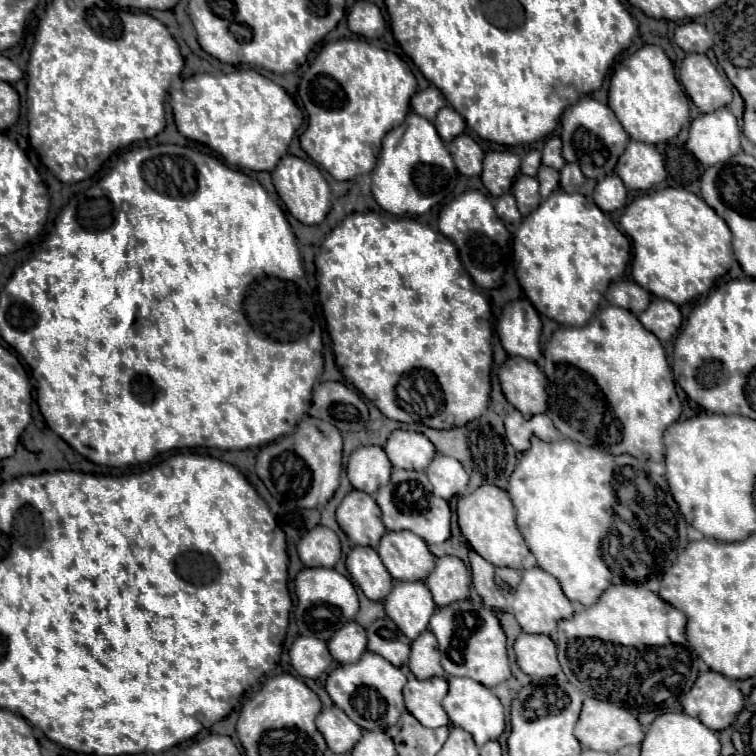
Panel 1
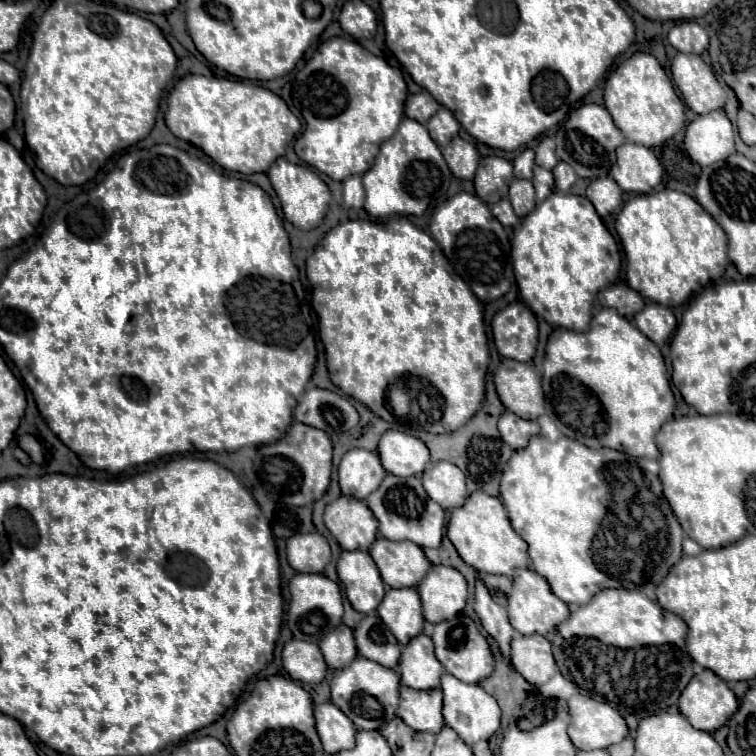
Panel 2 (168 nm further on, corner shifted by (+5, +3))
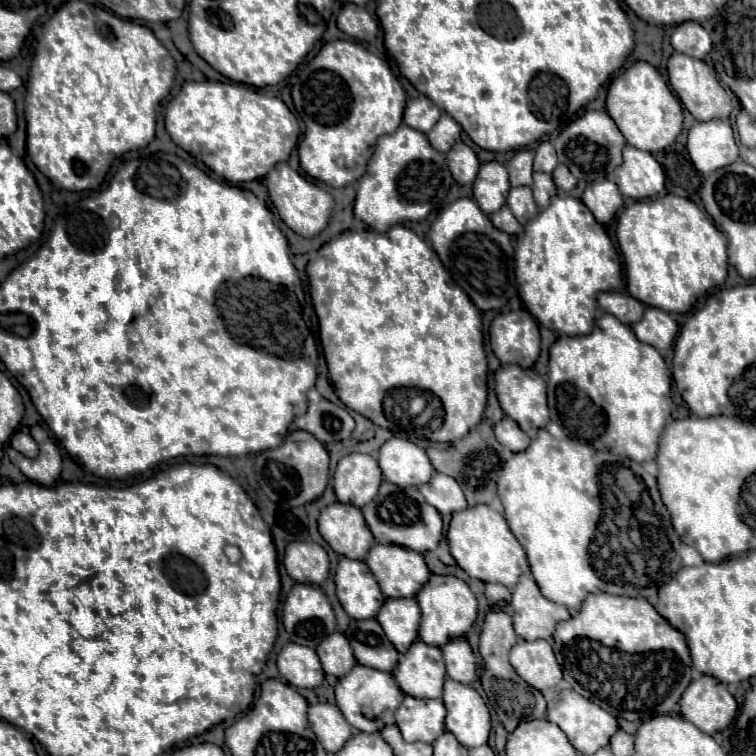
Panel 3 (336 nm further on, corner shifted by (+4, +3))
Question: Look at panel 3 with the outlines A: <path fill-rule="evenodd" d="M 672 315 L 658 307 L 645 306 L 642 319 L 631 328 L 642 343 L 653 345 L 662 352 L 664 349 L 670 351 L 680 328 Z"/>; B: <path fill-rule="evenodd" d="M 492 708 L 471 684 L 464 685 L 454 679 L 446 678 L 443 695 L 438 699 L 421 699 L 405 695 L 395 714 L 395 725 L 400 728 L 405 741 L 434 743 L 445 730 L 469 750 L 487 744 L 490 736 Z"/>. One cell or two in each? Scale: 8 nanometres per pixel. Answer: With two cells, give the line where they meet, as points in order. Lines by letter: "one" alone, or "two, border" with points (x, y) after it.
A: one
B: two, border (441, 698), (440, 700), (446, 708), (444, 717), (445, 729)

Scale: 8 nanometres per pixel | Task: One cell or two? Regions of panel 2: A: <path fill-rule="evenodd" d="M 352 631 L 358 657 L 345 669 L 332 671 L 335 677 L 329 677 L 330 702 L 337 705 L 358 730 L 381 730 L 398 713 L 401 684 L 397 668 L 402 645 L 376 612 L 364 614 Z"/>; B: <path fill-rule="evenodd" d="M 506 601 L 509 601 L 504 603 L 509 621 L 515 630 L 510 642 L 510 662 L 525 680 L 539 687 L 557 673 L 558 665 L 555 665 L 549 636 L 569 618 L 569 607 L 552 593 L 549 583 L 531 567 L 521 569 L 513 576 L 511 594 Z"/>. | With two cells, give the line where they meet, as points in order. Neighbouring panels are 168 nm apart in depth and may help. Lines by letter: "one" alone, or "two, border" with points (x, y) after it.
A: two, border (358, 655), (360, 654), (396, 670)
B: two, border (515, 631), (526, 635), (536, 632), (548, 637)

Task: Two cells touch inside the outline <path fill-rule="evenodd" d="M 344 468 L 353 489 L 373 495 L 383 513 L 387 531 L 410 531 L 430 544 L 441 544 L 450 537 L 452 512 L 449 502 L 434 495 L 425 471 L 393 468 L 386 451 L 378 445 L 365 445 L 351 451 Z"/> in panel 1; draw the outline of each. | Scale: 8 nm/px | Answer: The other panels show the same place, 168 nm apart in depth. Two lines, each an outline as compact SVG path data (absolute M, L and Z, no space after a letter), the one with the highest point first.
M365 445L351 451L348 457L344 472L353 489L373 495L390 482L393 466L383 447Z
M393 468L388 484L373 494L375 503L383 513L387 531L410 531L430 544L441 544L450 537L452 512L449 502L434 495L433 486L425 471Z

